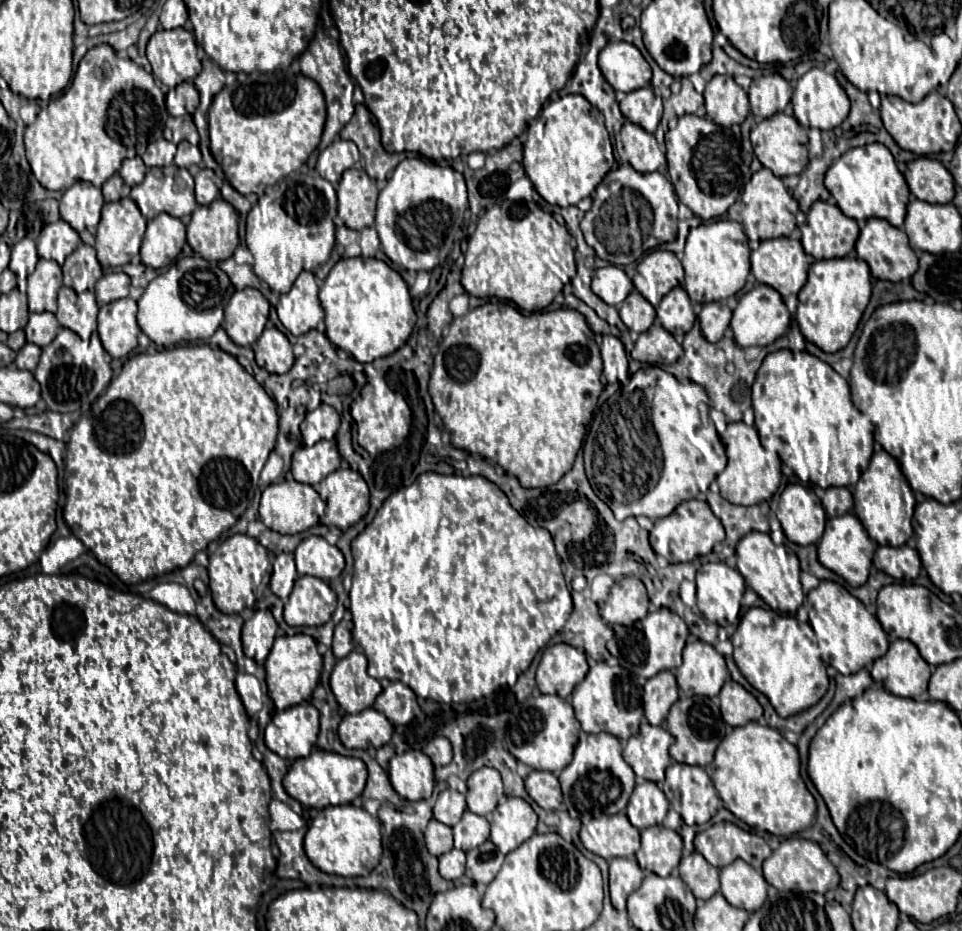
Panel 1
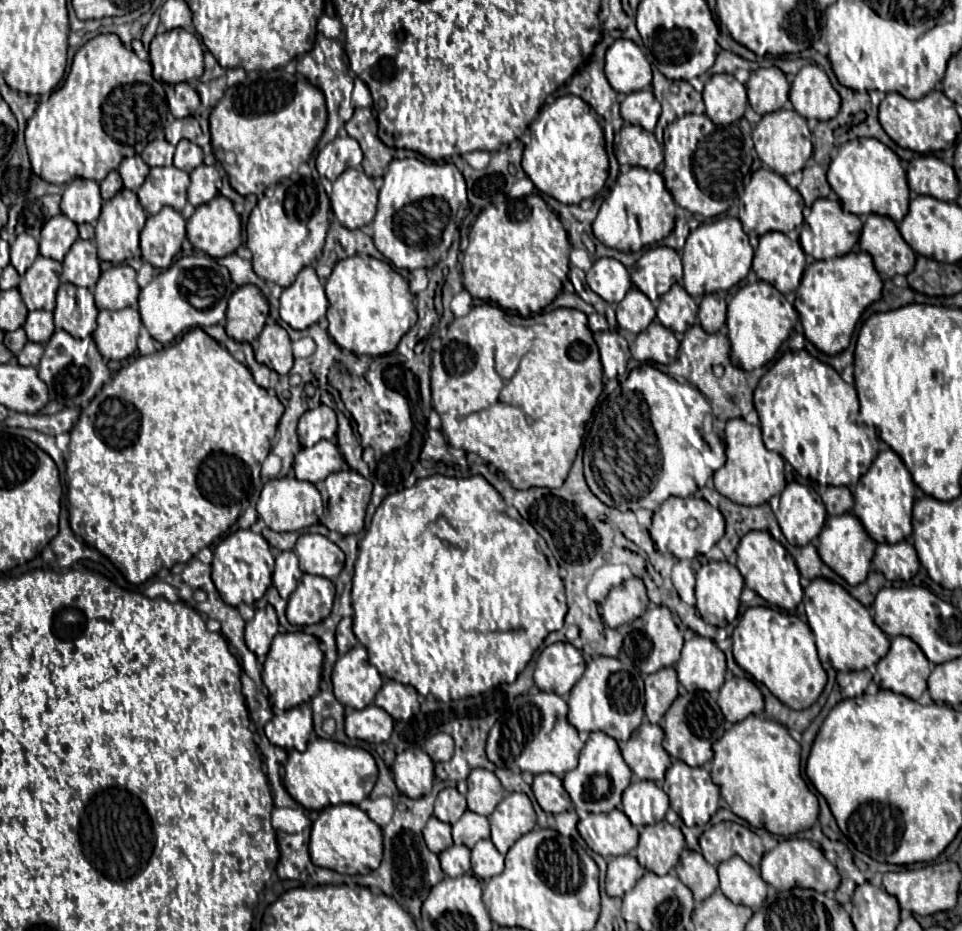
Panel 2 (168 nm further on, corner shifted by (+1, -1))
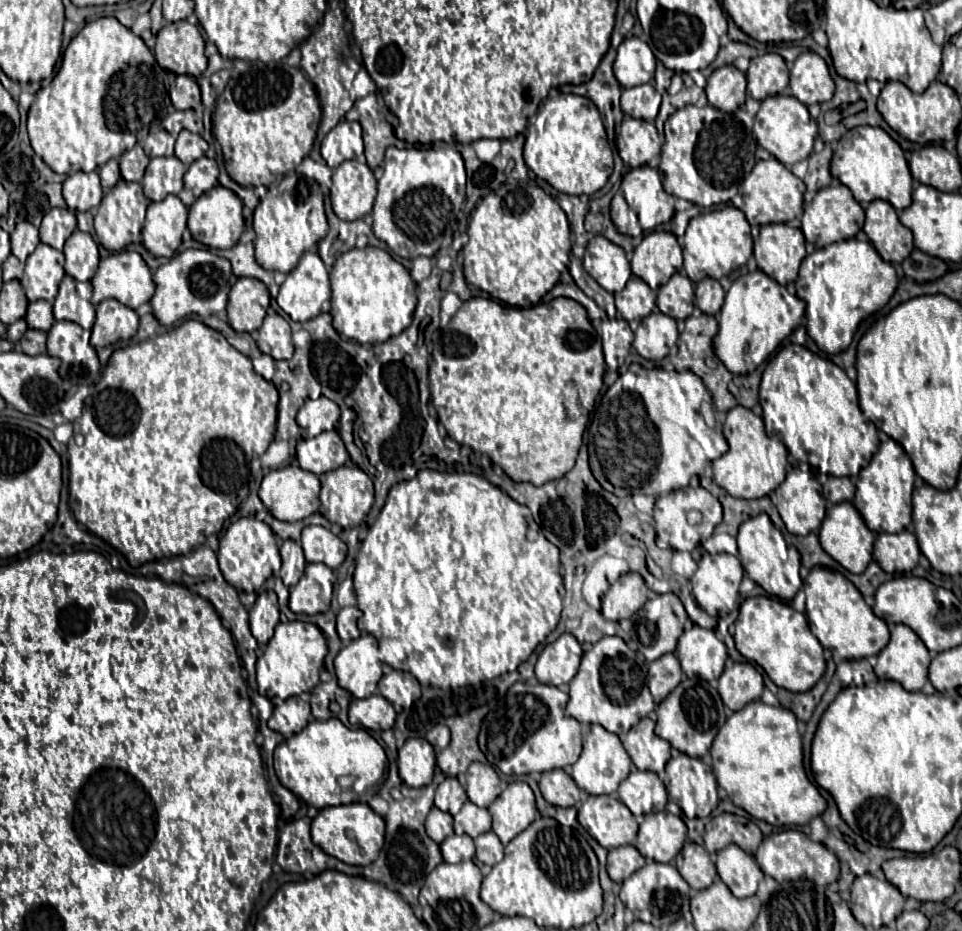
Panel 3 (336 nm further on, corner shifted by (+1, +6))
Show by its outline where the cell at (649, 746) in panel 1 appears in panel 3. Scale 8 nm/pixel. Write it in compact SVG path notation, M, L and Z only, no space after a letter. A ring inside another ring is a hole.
M641 719L641 723L637 723L637 727L627 733L623 747L639 771L653 771L663 777L665 763L671 757L671 745L665 739L657 737L653 729L653 719Z

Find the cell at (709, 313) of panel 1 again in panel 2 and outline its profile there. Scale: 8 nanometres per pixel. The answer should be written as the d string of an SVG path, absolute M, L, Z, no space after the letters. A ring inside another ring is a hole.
M705 294L699 302L699 322L705 330L717 332L727 318L727 304L715 294Z

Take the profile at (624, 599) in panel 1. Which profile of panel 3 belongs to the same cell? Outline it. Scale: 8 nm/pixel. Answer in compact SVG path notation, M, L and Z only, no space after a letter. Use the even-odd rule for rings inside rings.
M627 573L603 595L601 613L605 619L619 621L637 613L649 597L649 589L639 573Z

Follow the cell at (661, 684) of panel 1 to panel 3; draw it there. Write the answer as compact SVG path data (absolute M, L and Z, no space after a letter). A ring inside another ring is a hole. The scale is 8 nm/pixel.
M667 653L649 665L647 683L655 705L659 705L681 683L681 675L683 671L673 653Z

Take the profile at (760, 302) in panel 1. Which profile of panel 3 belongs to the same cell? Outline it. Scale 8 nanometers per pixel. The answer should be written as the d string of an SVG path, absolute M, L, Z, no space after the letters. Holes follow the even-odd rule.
M763 271L741 275L733 281L731 289L725 295L725 305L719 319L719 333L713 341L715 353L731 373L751 373L795 329L795 323L801 323L801 317L803 301L790 294L786 286L779 285Z

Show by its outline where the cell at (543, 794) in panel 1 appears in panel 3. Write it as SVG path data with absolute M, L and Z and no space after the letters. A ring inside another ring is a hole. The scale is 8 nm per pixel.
M553 769L541 775L539 781L541 795L547 803L557 807L573 807L581 799L581 791L563 769Z

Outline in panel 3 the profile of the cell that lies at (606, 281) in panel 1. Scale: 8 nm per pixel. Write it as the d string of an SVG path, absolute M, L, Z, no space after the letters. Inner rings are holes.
M593 237L589 241L587 253L583 257L583 267L609 293L621 291L631 277L631 267L625 251L605 237Z

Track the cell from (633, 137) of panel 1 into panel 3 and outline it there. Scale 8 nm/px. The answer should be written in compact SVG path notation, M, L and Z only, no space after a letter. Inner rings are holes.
M625 117L619 127L616 147L623 162L635 168L647 165L659 155L661 141L653 123Z

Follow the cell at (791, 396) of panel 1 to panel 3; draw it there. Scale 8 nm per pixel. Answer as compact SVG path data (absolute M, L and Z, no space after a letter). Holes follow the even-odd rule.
M785 345L773 355L761 377L759 403L763 407L767 435L779 437L797 461L809 463L811 467L819 469L819 473L835 477L857 477L861 467L869 465L869 459L879 447L878 429L873 421L867 419L867 415L861 413L855 383L841 367L811 353L803 345Z

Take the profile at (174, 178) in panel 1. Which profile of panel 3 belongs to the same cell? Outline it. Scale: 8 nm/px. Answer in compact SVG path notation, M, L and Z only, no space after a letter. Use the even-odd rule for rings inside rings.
M177 157L151 159L141 181L145 197L149 201L161 201L167 195L179 195L179 191L183 189L185 171L187 165L183 165Z

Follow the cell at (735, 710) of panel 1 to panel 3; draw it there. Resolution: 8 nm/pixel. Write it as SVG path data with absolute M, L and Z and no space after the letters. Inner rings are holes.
M733 663L719 677L719 695L731 711L739 711L745 703L761 699L763 677L751 663Z

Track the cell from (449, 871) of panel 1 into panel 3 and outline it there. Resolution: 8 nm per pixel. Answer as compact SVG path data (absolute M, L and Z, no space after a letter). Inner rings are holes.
M451 835L441 843L441 853L447 863L459 863L475 857L473 839L469 835Z

